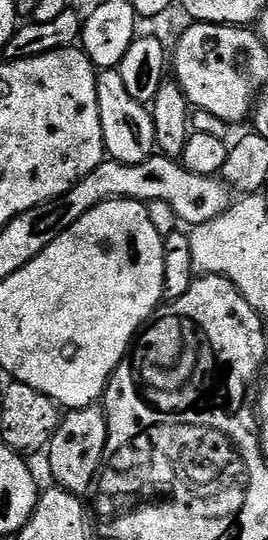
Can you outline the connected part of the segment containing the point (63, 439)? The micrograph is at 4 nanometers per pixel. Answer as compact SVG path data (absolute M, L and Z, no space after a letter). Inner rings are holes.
M99 405L87 406L81 410L69 410L63 415L60 421L60 427L56 430L52 441L46 447L48 454L48 470L52 473L52 478L57 487L66 491L68 494L84 496L88 489L93 489L97 481L100 466L104 462L104 453L106 452L106 440L108 439L108 416Z

